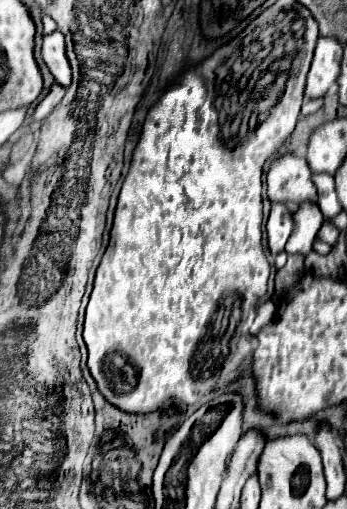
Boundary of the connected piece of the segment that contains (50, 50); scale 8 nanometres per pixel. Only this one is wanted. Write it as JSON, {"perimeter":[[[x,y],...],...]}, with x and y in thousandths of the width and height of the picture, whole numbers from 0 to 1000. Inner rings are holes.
{"perimeter":[[[170,61],[124,73],[124,120],[135,124],[141,139],[153,143],[159,159],[182,171],[205,167],[205,132],[187,108],[187,77]]]}

